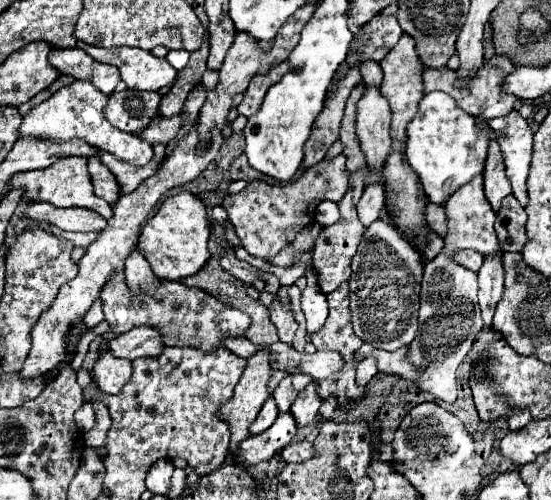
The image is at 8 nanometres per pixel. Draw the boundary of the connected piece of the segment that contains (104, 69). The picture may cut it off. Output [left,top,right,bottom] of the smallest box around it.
[49,49,121,93]

